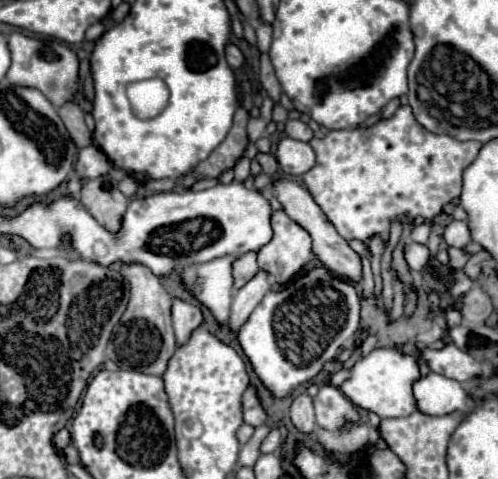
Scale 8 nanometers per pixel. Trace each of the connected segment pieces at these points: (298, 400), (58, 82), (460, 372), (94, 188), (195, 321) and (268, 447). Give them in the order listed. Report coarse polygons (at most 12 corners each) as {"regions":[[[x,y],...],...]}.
{"regions":[[[302,392],[290,406],[290,418],[304,434],[314,428],[312,398]],[[14,32],[12,84],[54,106],[76,96],[78,58],[54,38]],[[454,342],[424,348],[432,372],[458,382],[482,374],[482,364]],[[108,174],[82,180],[80,200],[118,230],[128,198]],[[176,298],[172,322],[176,344],[184,344],[202,322],[196,304]],[[272,428],[262,442],[262,454],[274,452],[280,442],[280,430]]]}

